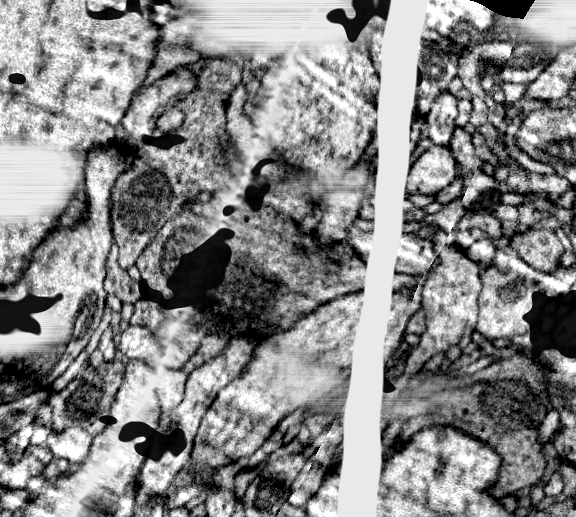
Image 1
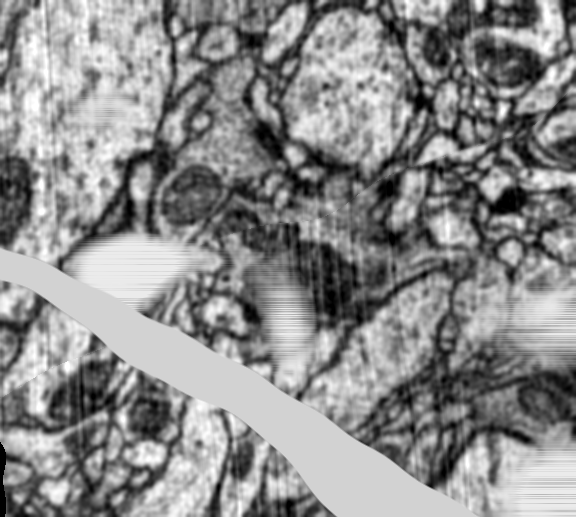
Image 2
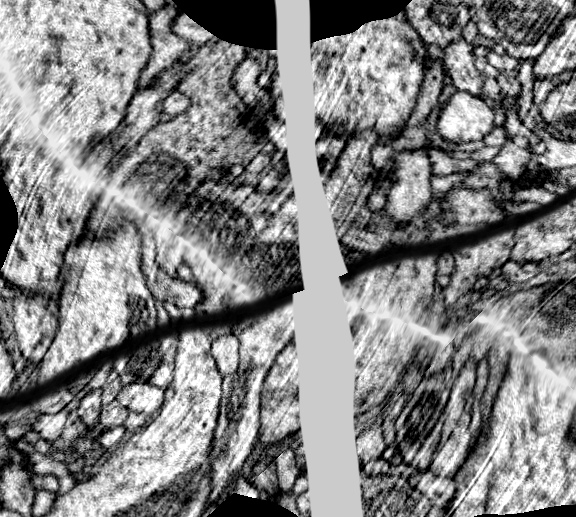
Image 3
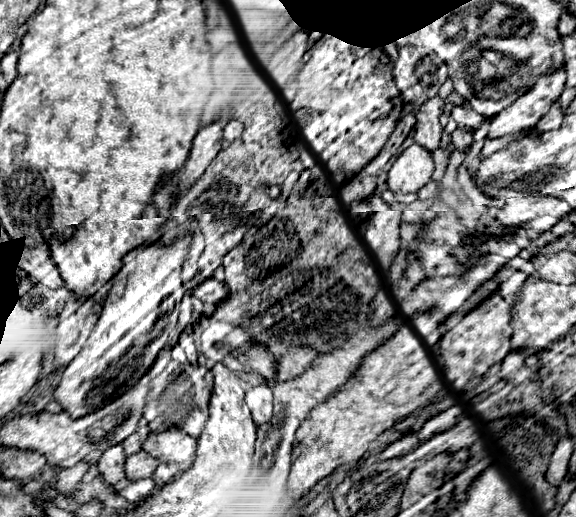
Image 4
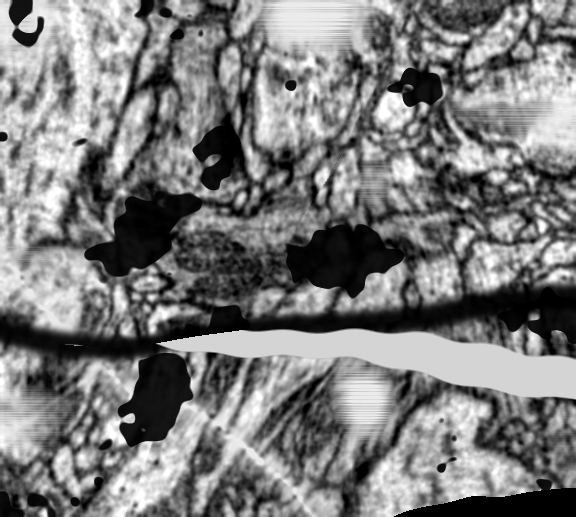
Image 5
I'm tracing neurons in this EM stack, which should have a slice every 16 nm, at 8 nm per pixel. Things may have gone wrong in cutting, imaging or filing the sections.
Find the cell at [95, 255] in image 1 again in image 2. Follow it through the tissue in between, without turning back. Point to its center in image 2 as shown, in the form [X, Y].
[67, 353]

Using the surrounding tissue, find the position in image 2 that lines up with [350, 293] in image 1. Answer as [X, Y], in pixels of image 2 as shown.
[418, 276]

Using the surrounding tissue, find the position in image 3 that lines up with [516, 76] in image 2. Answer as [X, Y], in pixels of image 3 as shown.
[536, 33]

